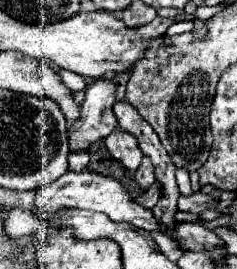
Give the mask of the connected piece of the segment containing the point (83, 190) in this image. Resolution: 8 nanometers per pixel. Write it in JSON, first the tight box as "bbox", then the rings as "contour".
{"bbox":[37,170,165,234],"contour":[[[83,170],[83,172],[67,172],[63,174],[61,178],[57,178],[55,182],[49,182],[49,184],[43,184],[39,190],[37,190],[37,212],[41,218],[45,218],[49,212],[57,212],[61,208],[85,208],[85,210],[97,210],[97,212],[103,212],[107,214],[113,222],[129,222],[141,230],[147,230],[147,232],[163,232],[165,234],[165,226],[153,216],[151,210],[145,210],[143,206],[139,206],[137,202],[131,200],[131,196],[123,190],[123,186],[113,180],[113,178],[107,178],[107,176],[101,176],[101,174],[93,174],[89,170]]]}

